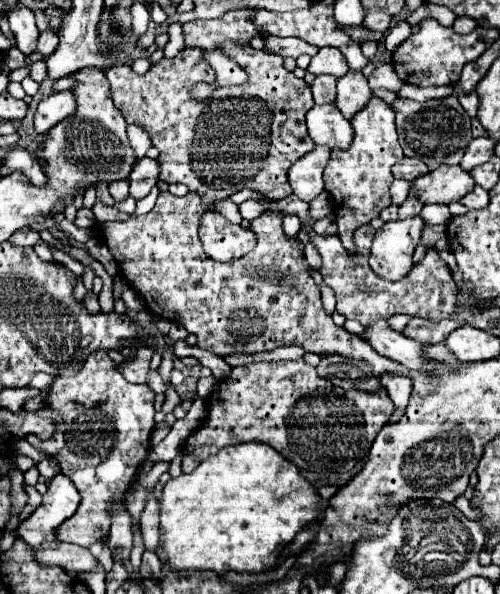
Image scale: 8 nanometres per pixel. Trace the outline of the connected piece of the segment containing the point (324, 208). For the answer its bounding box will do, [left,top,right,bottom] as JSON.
[310,191,332,221]

